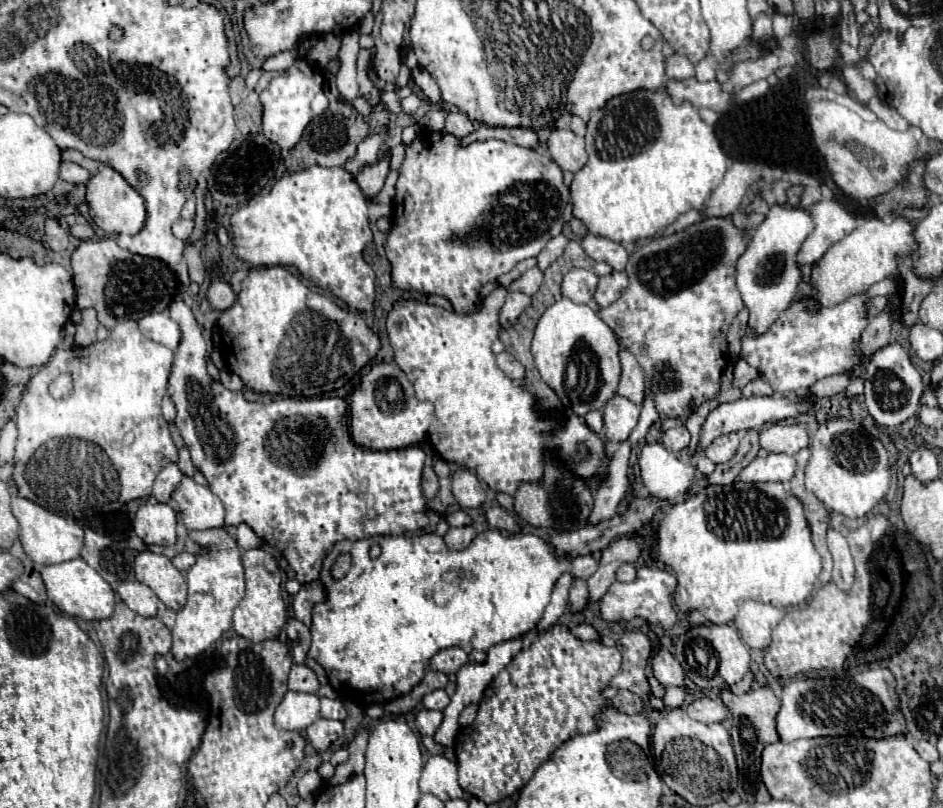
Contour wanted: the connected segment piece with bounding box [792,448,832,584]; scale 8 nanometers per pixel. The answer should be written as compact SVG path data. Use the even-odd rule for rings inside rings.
M802 448L794 458L798 462L798 470L796 470L796 476L792 478L792 494L804 506L804 514L806 514L806 520L808 520L808 526L810 526L810 532L812 532L812 542L814 542L818 554L822 556L822 572L820 572L818 580L822 584L826 584L826 582L830 582L830 572L832 572L832 556L826 548L828 512L826 512L824 504L812 492L808 492L806 486L804 486L804 468L810 460L810 450Z

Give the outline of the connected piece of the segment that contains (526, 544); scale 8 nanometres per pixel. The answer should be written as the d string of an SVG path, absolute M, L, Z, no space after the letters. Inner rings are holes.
M486 530L482 534L478 534L472 544L462 550L462 552L456 552L456 550L450 550L444 540L438 536L438 534L422 534L422 536L370 536L370 538L364 538L364 540L340 540L332 546L332 550L326 554L324 558L324 564L322 564L322 572L320 572L320 582L324 584L324 590L326 590L326 600L316 604L314 610L312 610L312 646L310 646L310 652L308 656L312 656L328 674L328 680L332 684L332 688L338 692L338 694L346 694L346 698L350 698L352 702L356 702L358 706L370 706L370 704L384 704L396 696L402 696L402 694L408 694L424 676L424 672L428 670L428 660L442 648L450 648L450 646L458 646L462 650L488 650L490 646L502 642L502 640L512 640L512 638L518 638L522 636L524 632L528 632L530 628L534 628L538 624L538 620L542 618L542 612L544 612L544 606L550 602L550 594L552 594L552 588L554 588L554 582L560 578L562 572L566 572L570 566L570 558L556 558L550 544L534 534L520 534L520 536L514 536L514 538L508 538L508 536L502 536L498 530ZM372 544L380 544L382 548L382 554L380 558L372 560L368 556L368 550ZM340 552L350 552L352 554L352 570L340 578L340 580L334 580L330 576L330 568L336 560L336 556Z

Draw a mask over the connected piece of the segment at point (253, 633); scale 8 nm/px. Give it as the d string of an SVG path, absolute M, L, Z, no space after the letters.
M254 548L242 554L242 564L246 572L246 596L234 610L234 630L246 640L262 642L268 638L276 638L286 624L286 604L280 594L280 568L272 554Z

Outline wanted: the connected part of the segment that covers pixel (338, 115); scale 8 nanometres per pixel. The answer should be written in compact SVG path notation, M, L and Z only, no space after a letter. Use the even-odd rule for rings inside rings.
M328 82L326 96L330 100L330 106L324 114L314 116L312 122L306 126L300 142L290 150L290 156L284 160L288 170L304 170L310 166L324 166L324 168L336 168L344 166L348 160L356 156L356 146L368 136L368 124L366 120L352 108L336 90L334 82Z

